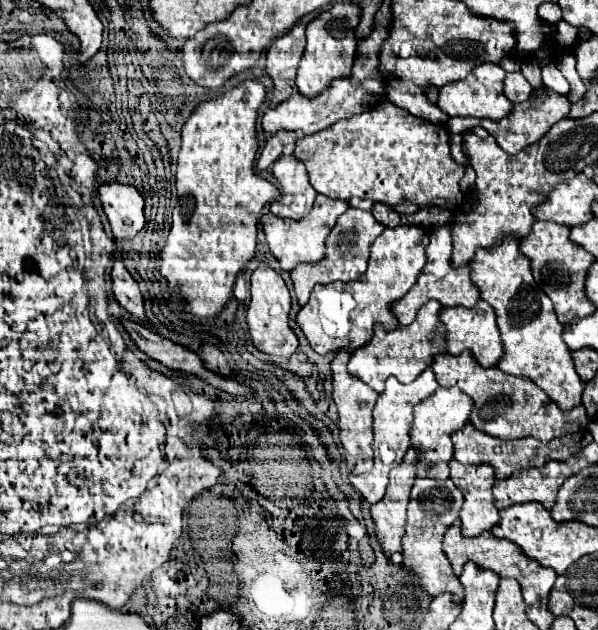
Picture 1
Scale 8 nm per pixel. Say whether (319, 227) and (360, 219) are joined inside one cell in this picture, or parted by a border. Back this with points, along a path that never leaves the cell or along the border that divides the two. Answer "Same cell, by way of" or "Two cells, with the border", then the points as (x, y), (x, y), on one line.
Two cells, with the border (291, 272), (300, 263), (318, 262), (323, 258), (326, 250), (325, 242), (327, 236), (331, 233), (337, 218), (350, 208)

